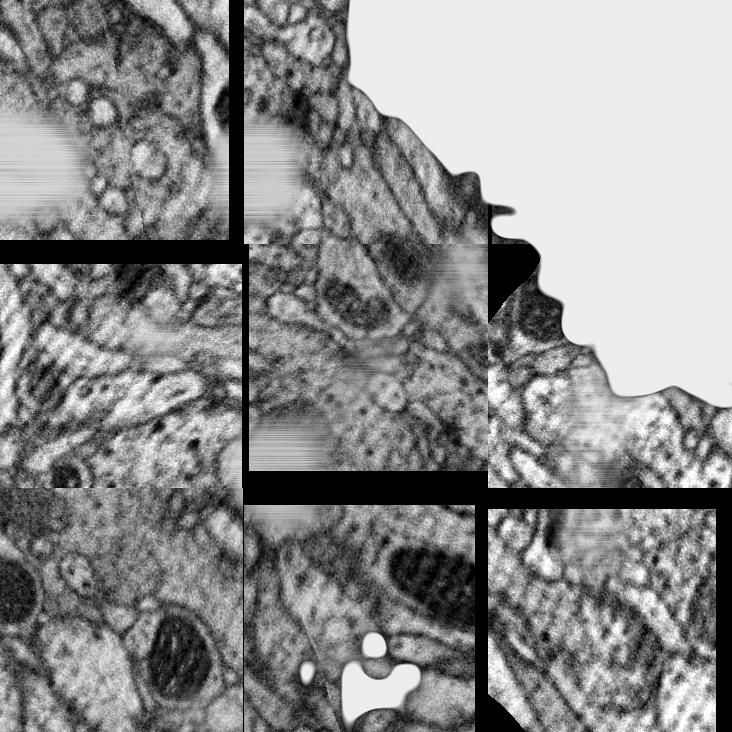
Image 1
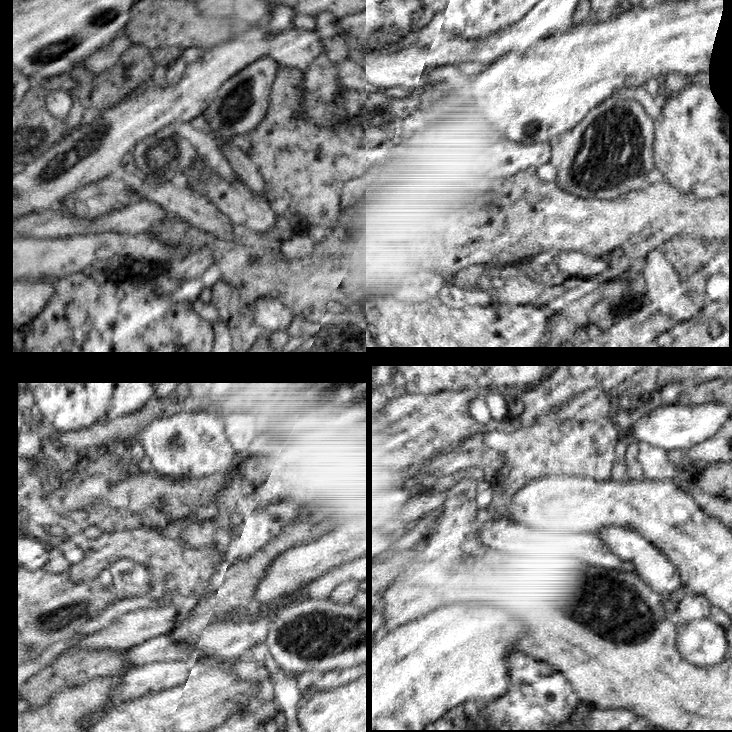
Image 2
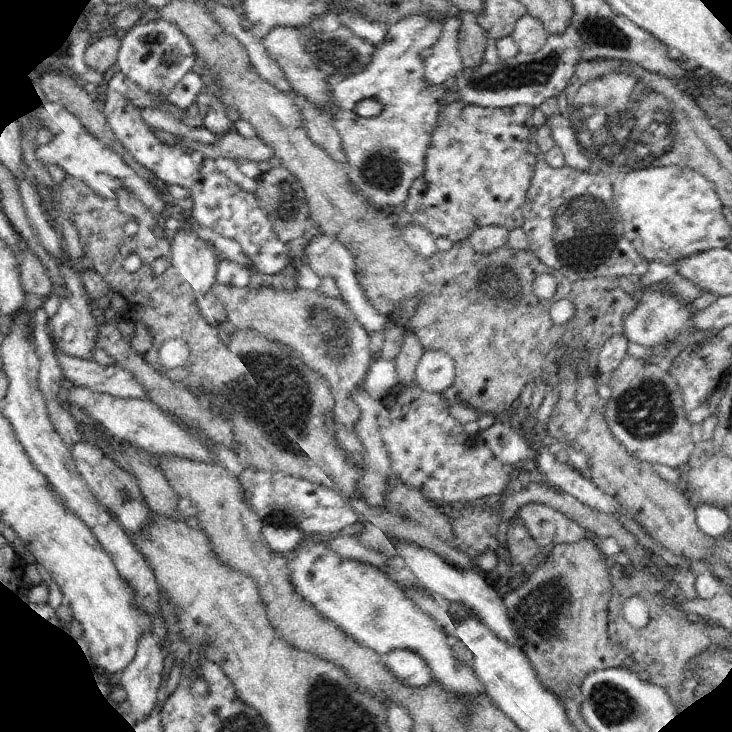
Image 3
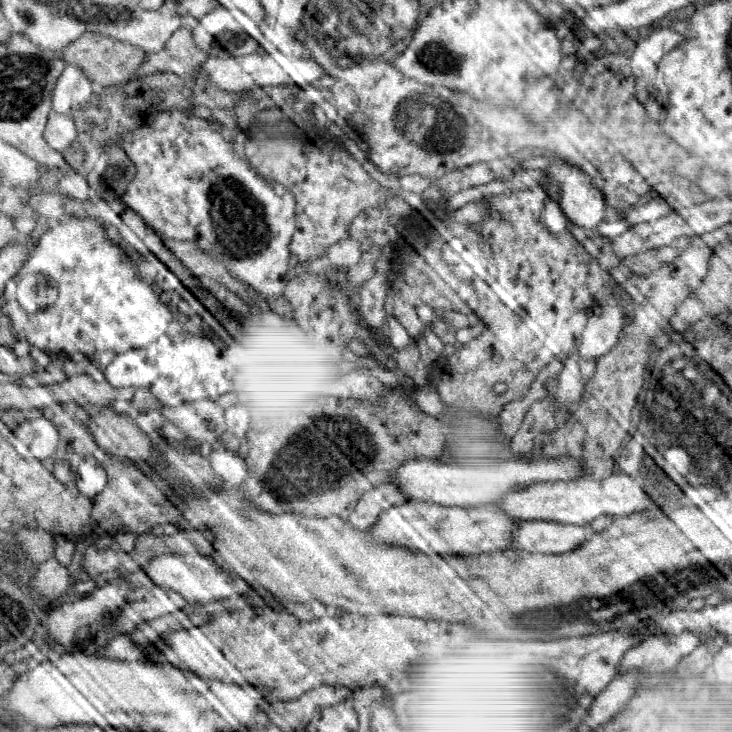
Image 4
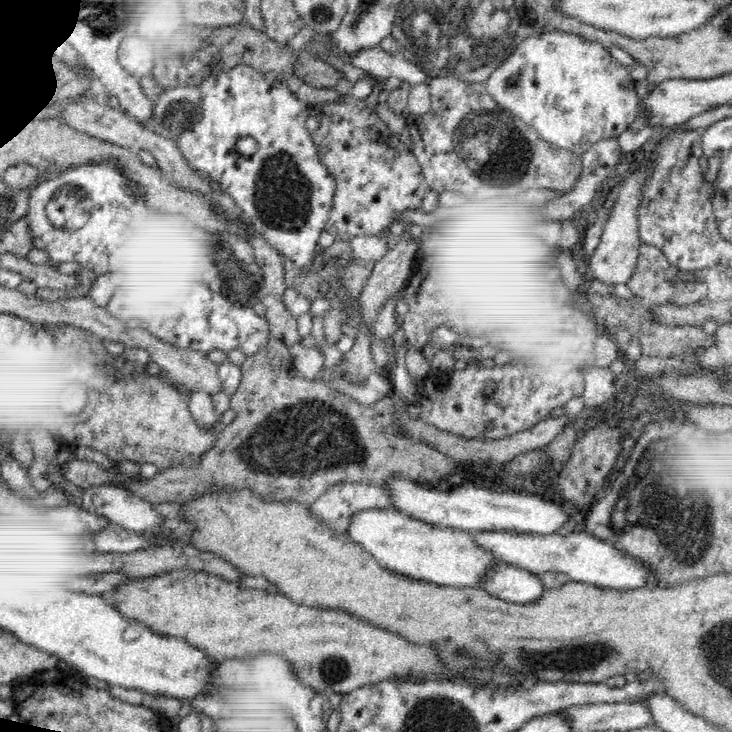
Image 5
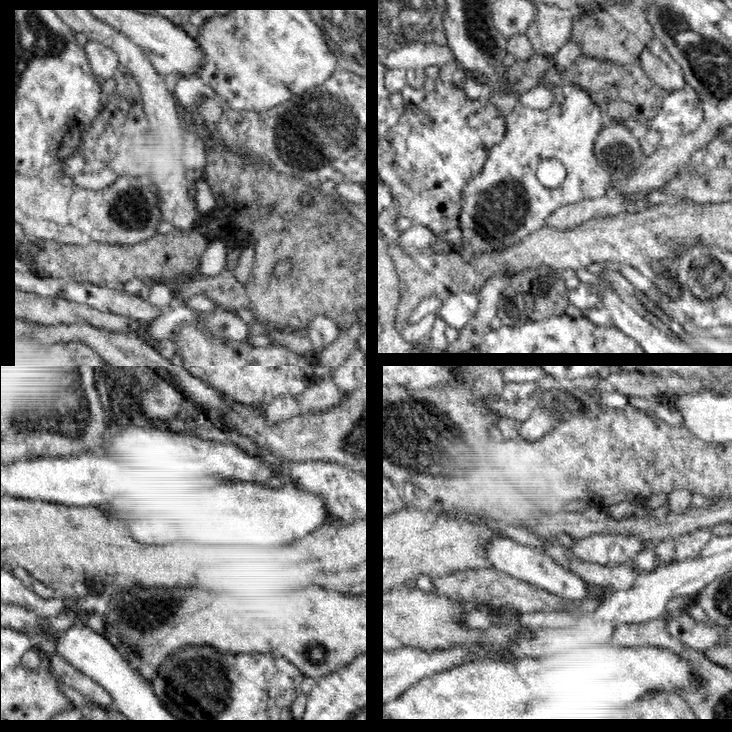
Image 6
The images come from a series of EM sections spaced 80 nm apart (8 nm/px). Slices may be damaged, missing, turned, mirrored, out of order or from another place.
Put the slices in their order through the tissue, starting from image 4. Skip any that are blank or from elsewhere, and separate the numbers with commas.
4, 5, 6, 3, 1, 2

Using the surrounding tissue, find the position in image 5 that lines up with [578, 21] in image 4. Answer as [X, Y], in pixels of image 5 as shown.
[662, 90]

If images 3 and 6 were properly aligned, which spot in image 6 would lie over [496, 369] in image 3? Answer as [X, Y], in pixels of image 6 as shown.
[277, 286]

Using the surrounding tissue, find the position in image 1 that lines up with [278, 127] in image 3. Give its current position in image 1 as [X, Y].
[132, 320]

